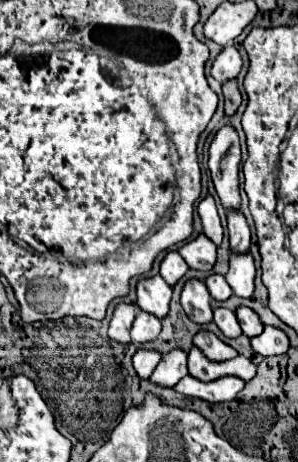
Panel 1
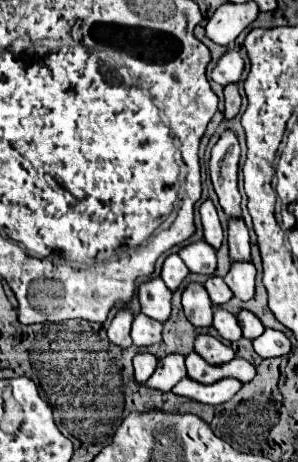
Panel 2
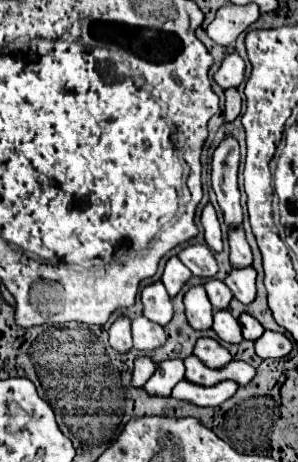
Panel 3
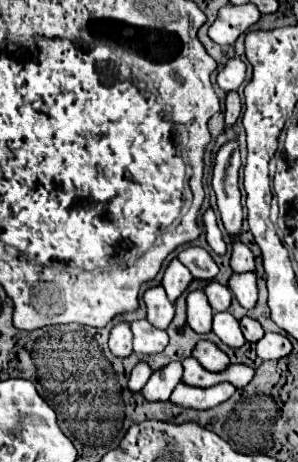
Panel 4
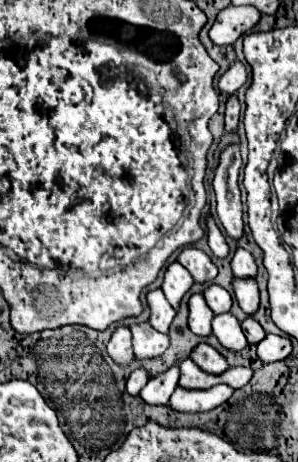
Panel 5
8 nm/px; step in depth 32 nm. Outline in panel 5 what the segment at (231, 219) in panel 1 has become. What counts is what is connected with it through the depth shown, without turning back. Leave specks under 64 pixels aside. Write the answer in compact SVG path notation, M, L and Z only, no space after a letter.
M238 248L236 254L232 256L232 272L234 272L234 278L256 278L256 264L254 264L254 258L248 250L244 248Z

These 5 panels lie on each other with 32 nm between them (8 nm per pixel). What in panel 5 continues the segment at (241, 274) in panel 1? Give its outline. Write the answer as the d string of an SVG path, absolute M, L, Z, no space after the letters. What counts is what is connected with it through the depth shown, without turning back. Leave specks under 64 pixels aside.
M252 278L244 280L234 280L234 292L240 308L246 312L246 316L254 316L260 306L260 296L258 296L258 286Z

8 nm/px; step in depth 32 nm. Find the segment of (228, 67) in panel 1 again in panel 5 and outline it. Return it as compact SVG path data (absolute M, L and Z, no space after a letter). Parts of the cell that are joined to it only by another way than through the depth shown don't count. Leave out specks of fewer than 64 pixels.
M234 62L226 70L226 74L220 78L218 88L224 94L236 94L244 86L244 82L246 82L246 70L244 70L244 66L240 62Z

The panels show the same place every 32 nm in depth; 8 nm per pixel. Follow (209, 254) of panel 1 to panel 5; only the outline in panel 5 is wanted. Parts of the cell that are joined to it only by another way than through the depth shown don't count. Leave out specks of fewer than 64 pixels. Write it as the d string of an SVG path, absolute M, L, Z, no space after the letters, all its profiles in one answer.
M186 248L180 252L178 262L192 274L194 282L204 284L204 282L212 282L218 274L216 266L212 264L210 256L206 256L202 250L198 248Z

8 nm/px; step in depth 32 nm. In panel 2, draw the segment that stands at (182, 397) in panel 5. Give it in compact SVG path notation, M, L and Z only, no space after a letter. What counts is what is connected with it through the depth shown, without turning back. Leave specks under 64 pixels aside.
M182 378L172 388L172 392L176 396L184 396L184 398L200 402L200 404L216 406L216 404L224 404L226 400L230 400L240 388L242 388L242 384L238 380L232 380L232 378L218 380L216 384L210 384L210 386L208 384L196 384L190 378Z

